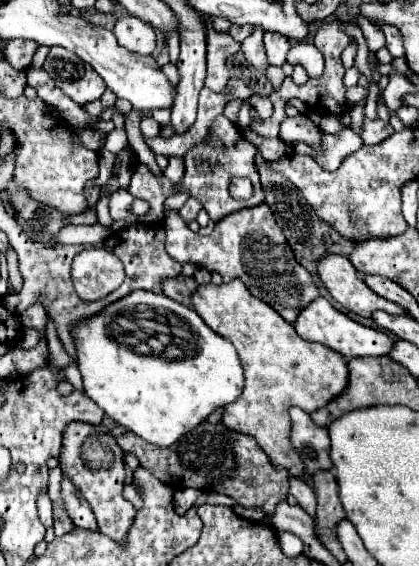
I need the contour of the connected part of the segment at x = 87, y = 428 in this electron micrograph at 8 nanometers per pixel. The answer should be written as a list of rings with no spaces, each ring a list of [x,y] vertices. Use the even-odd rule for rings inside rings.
[[[86,422],[68,424],[68,428],[64,432],[64,440],[62,440],[62,452],[60,452],[62,470],[64,470],[64,474],[68,474],[72,478],[72,482],[78,486],[82,496],[92,506],[98,528],[114,542],[126,544],[126,534],[132,528],[132,518],[136,518],[136,508],[122,496],[124,478],[126,478],[124,464],[112,464],[108,468],[94,468],[94,470],[92,470],[92,466],[84,466],[84,458],[80,458],[80,446],[84,446],[84,438],[98,438],[92,424],[86,424]]]

